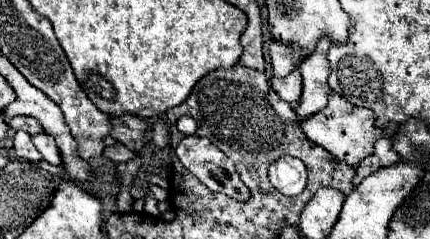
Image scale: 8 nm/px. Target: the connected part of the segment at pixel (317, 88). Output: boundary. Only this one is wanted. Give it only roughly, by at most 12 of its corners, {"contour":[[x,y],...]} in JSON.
{"contour":[[320,38],[316,50],[298,68],[302,98],[296,108],[308,118],[328,104],[328,48]]}

